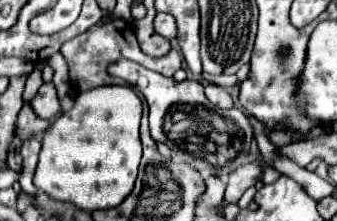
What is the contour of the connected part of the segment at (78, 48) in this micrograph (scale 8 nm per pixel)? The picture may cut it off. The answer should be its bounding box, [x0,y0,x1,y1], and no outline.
[60,19,182,91]

